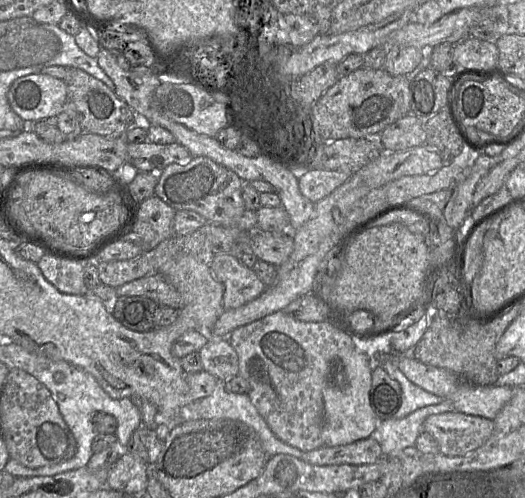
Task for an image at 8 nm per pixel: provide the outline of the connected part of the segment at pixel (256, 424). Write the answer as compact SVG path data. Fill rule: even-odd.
M219 382L214 392L205 398L198 399L185 405L181 411L182 421L190 419L231 419L239 421L254 430L264 451L271 457L276 454L289 454L302 458L303 451L281 441L270 429L265 419L260 415L251 402L248 394L236 394L228 392L223 382Z

